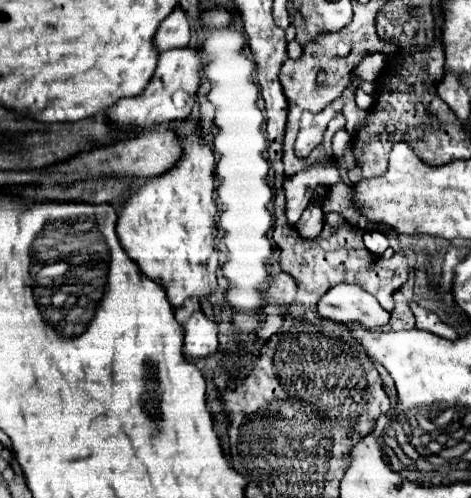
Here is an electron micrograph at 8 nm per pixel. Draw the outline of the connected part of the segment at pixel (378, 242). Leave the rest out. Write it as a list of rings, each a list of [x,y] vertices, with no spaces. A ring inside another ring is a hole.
[[[368,230],[364,234],[364,242],[366,242],[366,248],[376,254],[376,256],[382,256],[386,252],[386,248],[390,246],[388,244],[388,238],[384,232],[378,232],[378,230]]]

